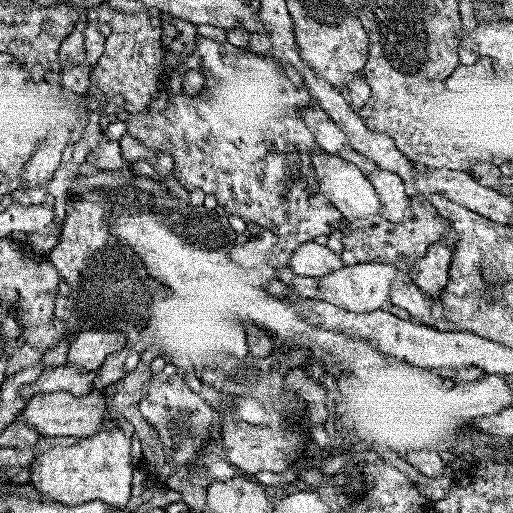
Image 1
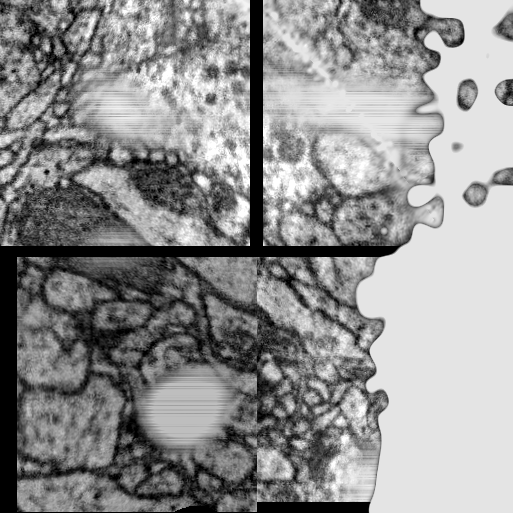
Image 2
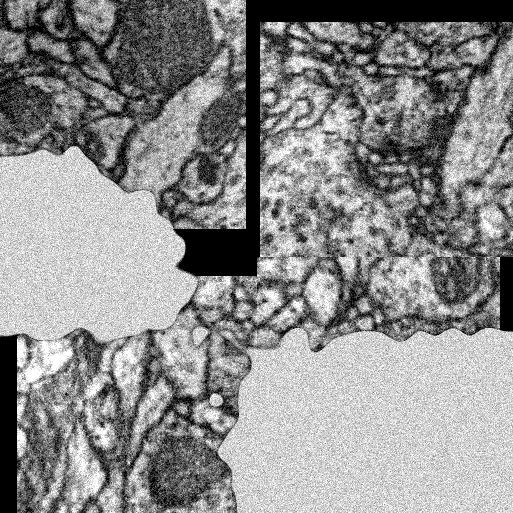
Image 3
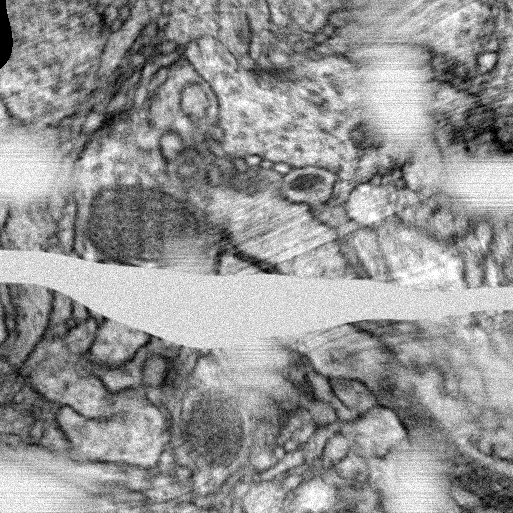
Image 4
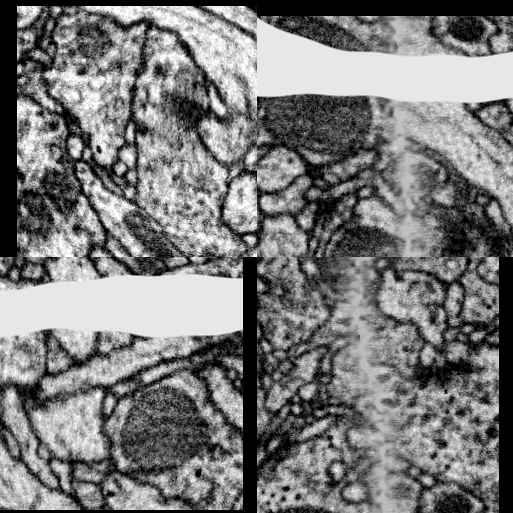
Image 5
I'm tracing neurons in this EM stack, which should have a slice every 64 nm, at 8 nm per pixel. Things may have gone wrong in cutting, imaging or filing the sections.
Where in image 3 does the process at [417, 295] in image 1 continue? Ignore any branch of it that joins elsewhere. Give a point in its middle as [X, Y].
[159, 397]

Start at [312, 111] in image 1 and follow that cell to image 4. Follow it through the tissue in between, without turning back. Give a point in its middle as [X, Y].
[450, 105]

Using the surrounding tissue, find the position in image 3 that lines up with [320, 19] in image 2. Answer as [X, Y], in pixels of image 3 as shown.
[393, 293]

